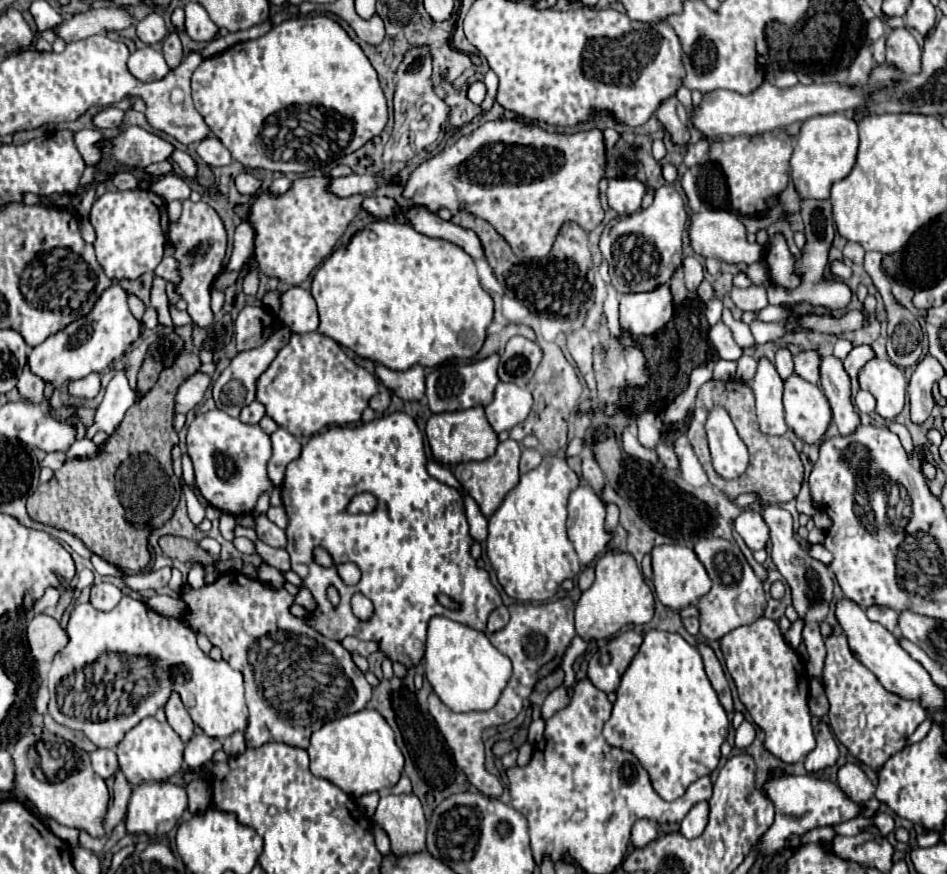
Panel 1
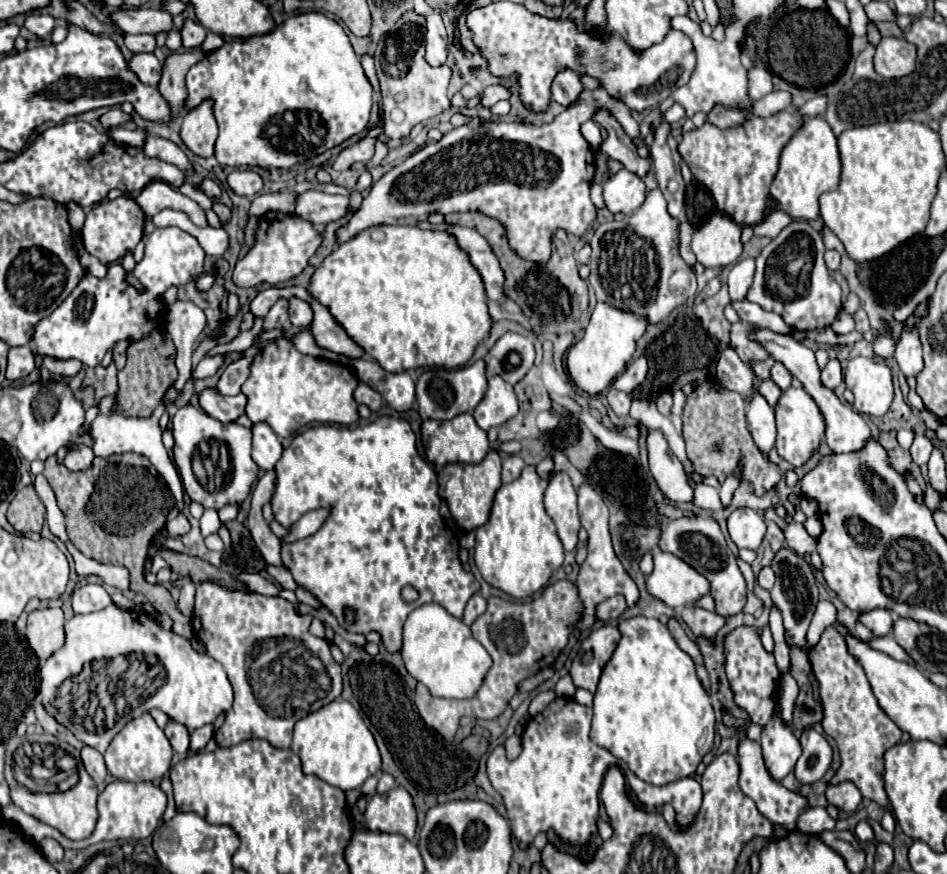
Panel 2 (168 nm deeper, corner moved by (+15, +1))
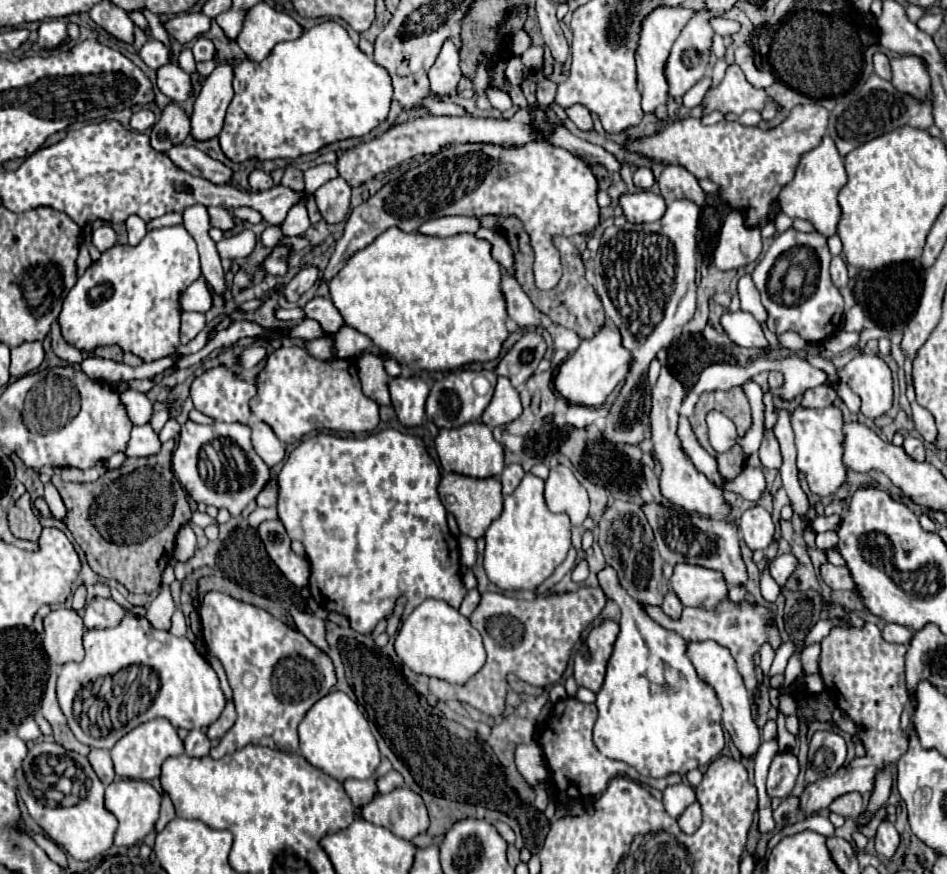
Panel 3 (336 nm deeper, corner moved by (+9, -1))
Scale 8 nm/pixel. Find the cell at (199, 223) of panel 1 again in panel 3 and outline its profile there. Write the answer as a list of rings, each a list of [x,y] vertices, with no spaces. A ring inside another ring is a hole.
[[[182,313],[182,329],[180,329],[182,345],[192,341],[204,327],[206,327],[206,317],[202,313]]]

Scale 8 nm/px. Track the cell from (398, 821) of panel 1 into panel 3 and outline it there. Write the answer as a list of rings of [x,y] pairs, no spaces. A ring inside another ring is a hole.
[[[408,787],[394,789],[390,795],[374,797],[368,805],[364,805],[362,817],[374,825],[390,829],[406,841],[428,829],[426,805],[422,797]]]

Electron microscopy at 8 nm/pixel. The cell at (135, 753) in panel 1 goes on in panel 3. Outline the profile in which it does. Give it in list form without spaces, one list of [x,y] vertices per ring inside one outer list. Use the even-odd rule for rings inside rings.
[[[152,719],[146,721],[142,725],[138,725],[136,729],[132,729],[130,733],[126,733],[114,747],[112,747],[112,761],[114,761],[114,769],[120,777],[126,779],[156,779],[160,775],[160,767],[162,761],[168,757],[176,757],[184,753],[184,743],[178,737],[176,729],[166,721],[166,719]]]

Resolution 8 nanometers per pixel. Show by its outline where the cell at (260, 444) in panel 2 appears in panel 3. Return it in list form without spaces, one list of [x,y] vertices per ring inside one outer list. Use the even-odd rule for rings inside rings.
[[[258,419],[250,421],[250,429],[252,429],[252,445],[254,445],[256,453],[264,459],[264,463],[268,467],[274,467],[276,463],[280,463],[284,459],[286,451],[284,451],[284,445],[280,443],[280,439],[274,435],[274,431]]]

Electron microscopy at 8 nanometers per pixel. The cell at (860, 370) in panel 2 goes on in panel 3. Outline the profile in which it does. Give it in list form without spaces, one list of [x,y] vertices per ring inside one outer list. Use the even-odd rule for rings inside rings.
[[[858,355],[842,371],[846,385],[862,399],[862,415],[876,419],[892,407],[892,373],[876,355]]]

